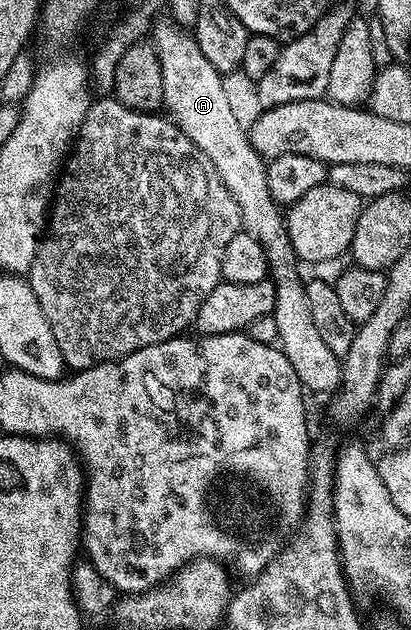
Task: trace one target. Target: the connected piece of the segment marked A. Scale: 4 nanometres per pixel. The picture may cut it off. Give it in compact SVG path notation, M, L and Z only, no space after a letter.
M172 20L166 22L156 21L151 30L151 41L159 52L160 68L162 69L164 100L163 104L177 127L207 156L215 165L215 170L219 172L220 179L231 196L234 196L239 204L242 231L249 234L263 244L267 252L270 275L276 284L276 306L271 315L272 322L279 336L278 343L287 360L290 361L296 375L299 376L301 385L304 389L309 389L319 394L336 393L340 389L342 380L342 368L340 355L331 351L323 341L323 336L315 327L313 309L306 296L305 282L299 276L297 268L297 257L293 245L290 242L289 232L285 226L284 215L267 187L267 162L261 154L255 152L251 144L248 131L239 122L239 118L233 108L231 96L224 84L224 77L213 68L211 62L203 54L199 44L192 35L184 28Z

